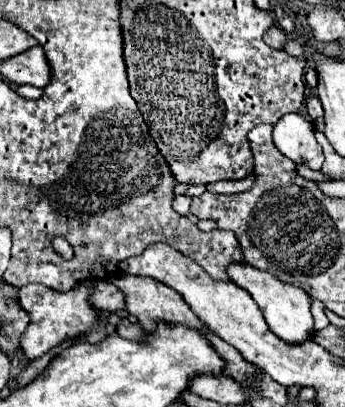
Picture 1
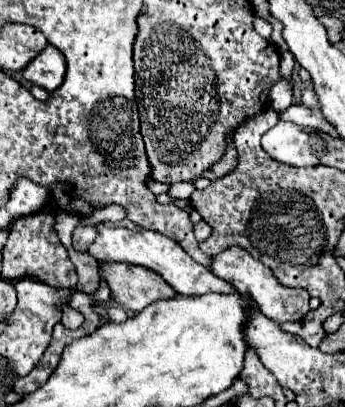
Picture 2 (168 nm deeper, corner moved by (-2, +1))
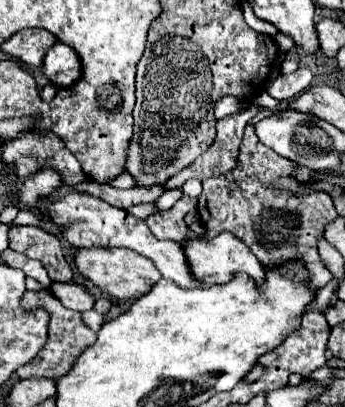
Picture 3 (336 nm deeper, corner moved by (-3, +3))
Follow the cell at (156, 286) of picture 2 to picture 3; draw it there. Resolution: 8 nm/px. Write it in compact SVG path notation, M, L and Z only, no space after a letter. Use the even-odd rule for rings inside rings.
M79 248L75 252L75 264L83 278L91 280L105 294L119 300L137 300L145 296L161 278L161 272L155 268L155 264L127 248Z

